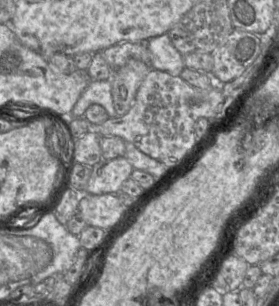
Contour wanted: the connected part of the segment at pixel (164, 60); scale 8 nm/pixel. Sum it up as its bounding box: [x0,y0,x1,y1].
[146,34,185,76]

